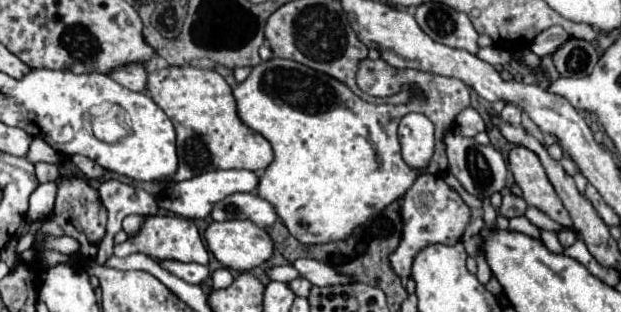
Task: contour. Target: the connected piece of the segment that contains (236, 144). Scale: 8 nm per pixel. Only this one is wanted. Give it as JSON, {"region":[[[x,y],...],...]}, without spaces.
{"region":[[[190,65],[158,69],[148,75],[148,95],[176,127],[180,167],[170,179],[186,181],[214,169],[248,169],[262,173],[272,163],[274,151],[270,143],[240,121],[232,87],[220,73]]]}

